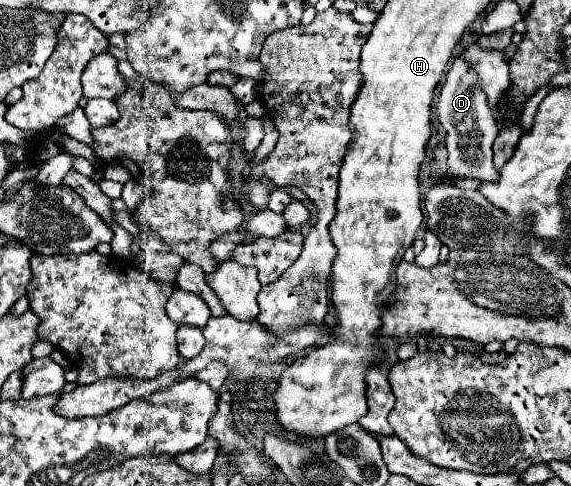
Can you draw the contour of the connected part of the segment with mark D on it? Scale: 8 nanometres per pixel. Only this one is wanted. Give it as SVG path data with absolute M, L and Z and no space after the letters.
M457 58L451 70L447 72L447 80L441 88L437 102L437 114L445 130L449 174L453 178L477 178L477 180L495 182L499 172L493 166L491 144L499 132L499 126L495 126L493 114L487 106L487 98L483 98L483 92L479 90L479 86L475 86L475 74L471 74L471 70L463 66L461 58Z

